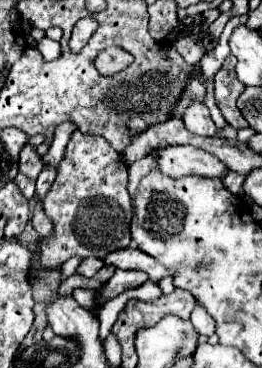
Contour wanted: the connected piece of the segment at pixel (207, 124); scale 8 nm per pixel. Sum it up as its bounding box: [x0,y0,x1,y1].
[182,101,216,135]

